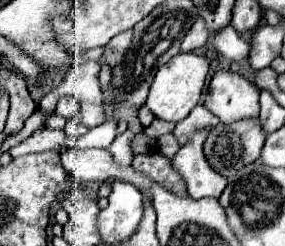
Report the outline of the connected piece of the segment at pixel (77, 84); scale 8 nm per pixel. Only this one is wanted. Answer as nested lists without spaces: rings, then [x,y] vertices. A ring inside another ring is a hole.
[[[77,63],[77,67],[71,67],[69,73],[65,74],[61,84],[41,97],[39,107],[53,111],[59,99],[71,91],[81,99],[79,121],[89,129],[101,125],[105,121],[105,109],[97,73],[99,73],[97,63]]]

